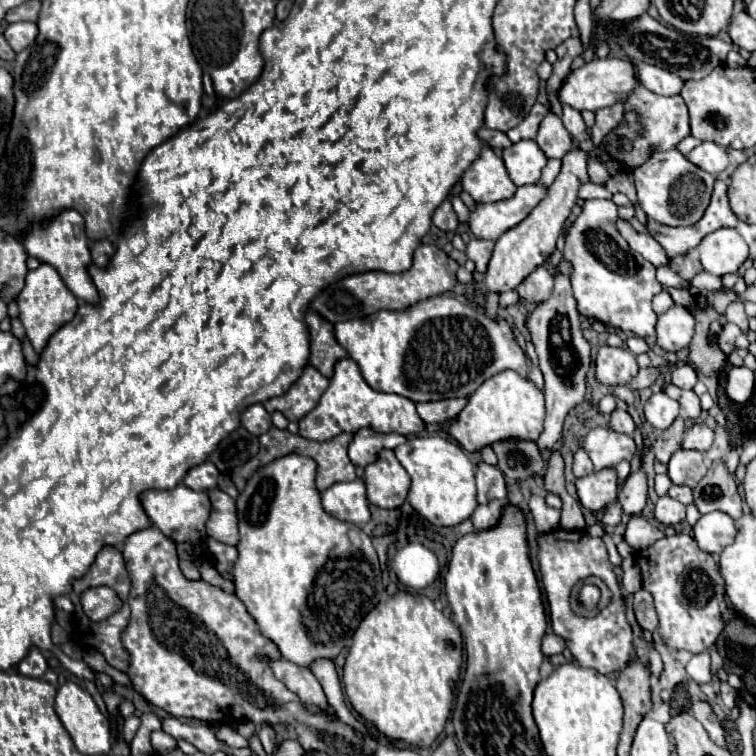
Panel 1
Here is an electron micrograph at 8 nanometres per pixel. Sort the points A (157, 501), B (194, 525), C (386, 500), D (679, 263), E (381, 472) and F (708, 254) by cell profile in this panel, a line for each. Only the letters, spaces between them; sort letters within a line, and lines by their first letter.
A B
C E
D
F

